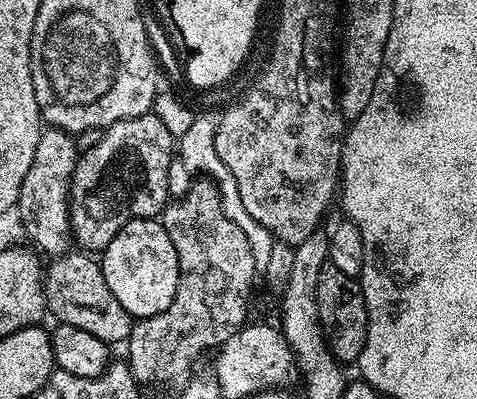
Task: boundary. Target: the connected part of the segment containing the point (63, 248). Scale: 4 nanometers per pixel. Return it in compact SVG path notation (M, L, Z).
M46 126L39 137L39 145L35 145L31 169L27 169L27 177L23 177L23 185L19 189L16 207L28 242L49 257L66 254L74 242L73 226L69 220L69 189L78 158L76 138L58 127Z

